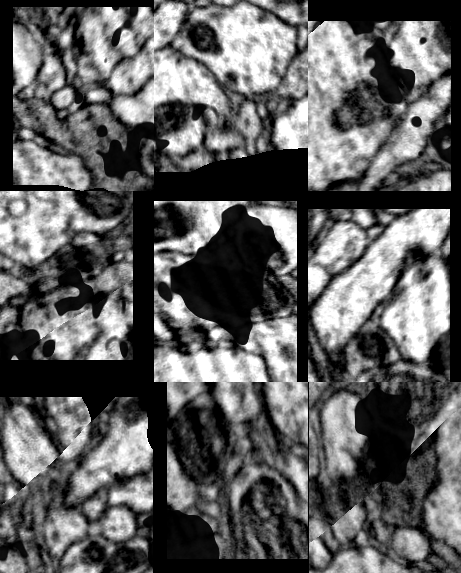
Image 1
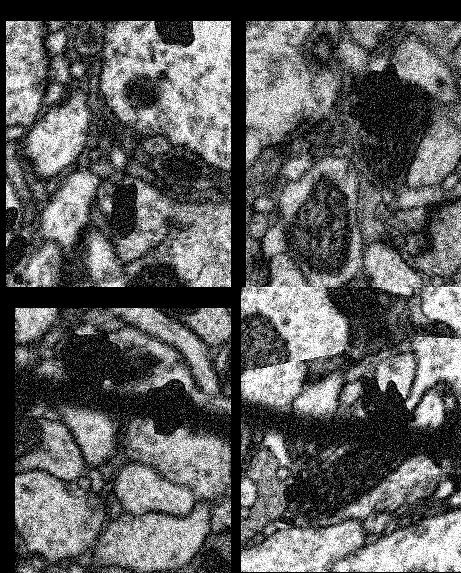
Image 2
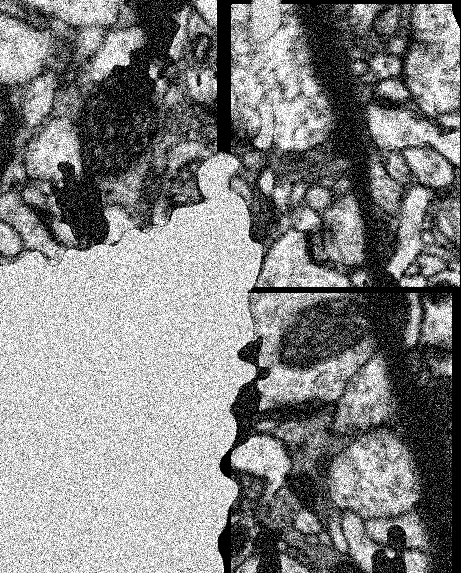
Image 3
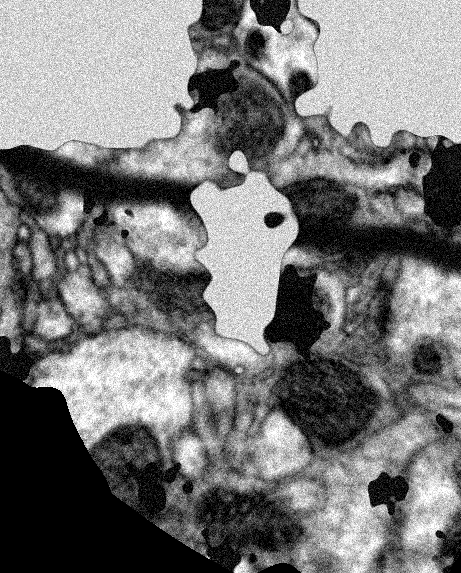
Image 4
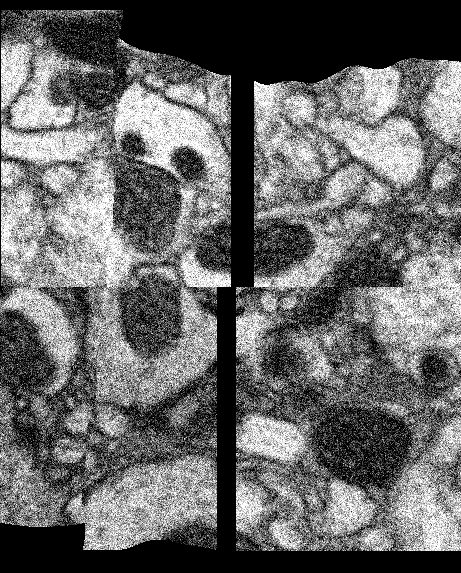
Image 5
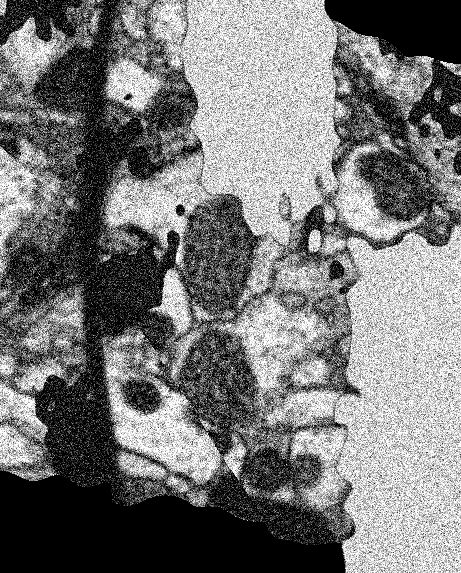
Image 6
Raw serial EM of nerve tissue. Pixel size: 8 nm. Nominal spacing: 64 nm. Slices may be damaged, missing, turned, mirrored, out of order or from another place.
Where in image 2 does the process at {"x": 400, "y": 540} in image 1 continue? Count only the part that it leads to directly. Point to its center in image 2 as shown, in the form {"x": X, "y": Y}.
{"x": 314, "y": 407}

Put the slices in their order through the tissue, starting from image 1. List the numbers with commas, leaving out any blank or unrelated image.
1, 2, 3, 4, 5, 6

